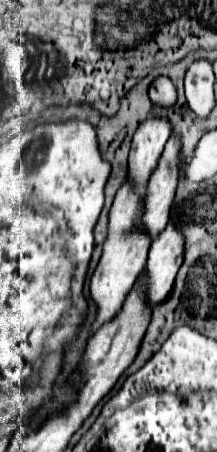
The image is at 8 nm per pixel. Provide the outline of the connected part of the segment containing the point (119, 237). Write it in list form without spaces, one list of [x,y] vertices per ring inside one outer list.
[[[125,181],[115,195],[115,201],[113,201],[113,207],[109,213],[109,235],[103,245],[101,261],[89,283],[91,299],[97,305],[97,317],[89,331],[89,339],[99,331],[99,327],[109,323],[121,311],[129,291],[133,289],[139,273],[145,267],[145,259],[147,259],[147,251],[149,251],[149,237],[135,231],[139,211],[141,211],[141,195],[135,189],[129,191],[129,183]]]

